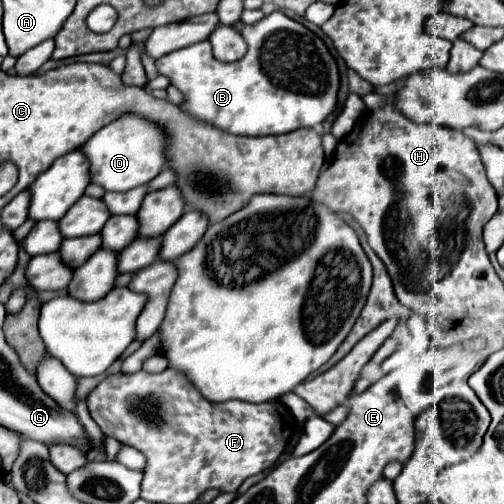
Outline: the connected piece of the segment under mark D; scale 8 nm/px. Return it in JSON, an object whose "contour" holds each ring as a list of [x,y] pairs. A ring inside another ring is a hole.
{"contour":[[[124,114],[122,118],[112,120],[112,124],[98,130],[84,146],[82,152],[92,162],[92,182],[104,186],[108,192],[126,192],[130,188],[148,184],[156,174],[160,174],[166,164],[168,152],[168,132],[160,128],[160,124],[136,116]]]}

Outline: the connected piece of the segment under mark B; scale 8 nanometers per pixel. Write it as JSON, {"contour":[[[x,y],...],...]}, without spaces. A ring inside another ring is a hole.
{"contour":[[[272,12],[264,16],[260,22],[252,26],[244,26],[244,40],[248,42],[248,52],[240,62],[218,62],[212,56],[212,46],[208,40],[198,44],[174,50],[156,60],[156,68],[162,76],[176,86],[184,102],[180,104],[182,112],[188,112],[194,120],[208,122],[228,134],[242,136],[266,136],[266,134],[286,134],[296,128],[314,128],[322,124],[336,110],[336,94],[338,94],[338,68],[324,46],[324,42],[294,22],[282,12]]]}

